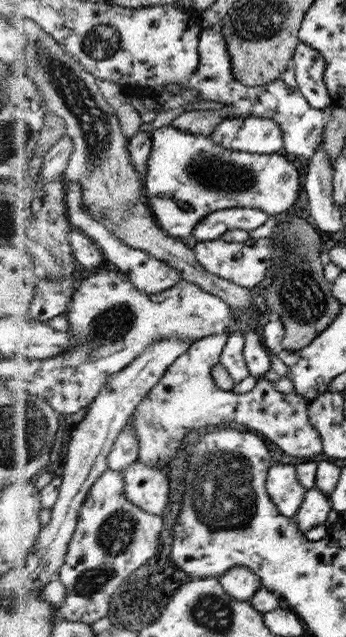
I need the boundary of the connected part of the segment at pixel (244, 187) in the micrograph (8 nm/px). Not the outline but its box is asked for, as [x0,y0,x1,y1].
[145,125,299,238]

